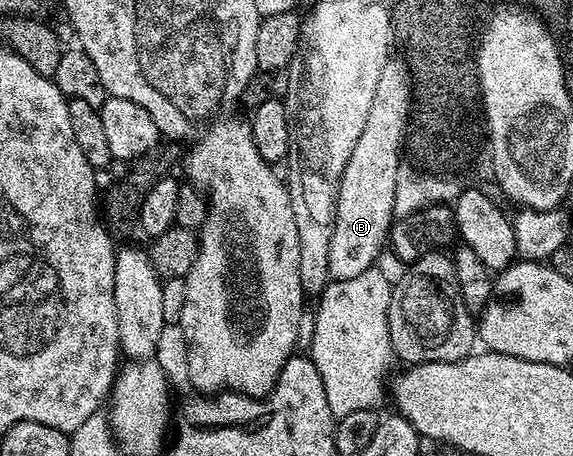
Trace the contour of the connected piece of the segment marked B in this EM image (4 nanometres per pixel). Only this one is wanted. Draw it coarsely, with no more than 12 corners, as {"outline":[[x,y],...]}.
{"outline":[[388,60],[340,180],[330,275],[389,244],[413,103]]}

